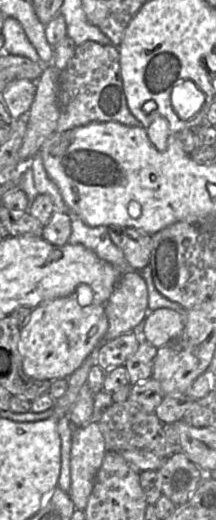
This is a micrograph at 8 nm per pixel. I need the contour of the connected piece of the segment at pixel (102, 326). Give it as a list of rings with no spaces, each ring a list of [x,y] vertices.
[[[77,292],[43,302],[32,309],[26,323],[20,328],[19,353],[22,357],[22,369],[25,375],[38,380],[54,381],[67,379],[78,369],[93,348],[102,341],[108,329],[108,318],[105,305],[91,304],[81,306],[77,300]]]

